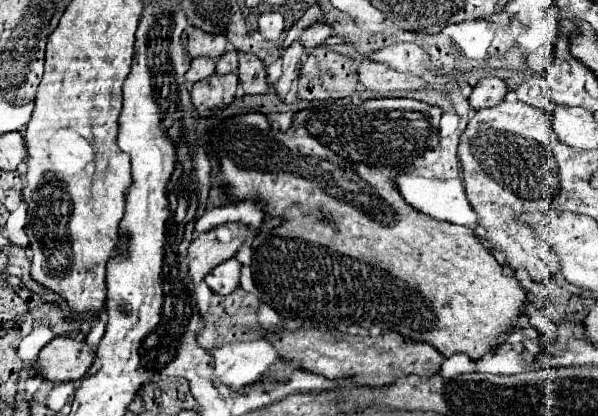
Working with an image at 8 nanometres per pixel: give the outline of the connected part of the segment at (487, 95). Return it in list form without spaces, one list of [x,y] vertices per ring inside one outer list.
[[[483,78],[473,88],[469,104],[471,104],[473,110],[493,108],[505,98],[505,94],[507,94],[507,86],[505,86],[503,80],[499,80],[499,78]]]

